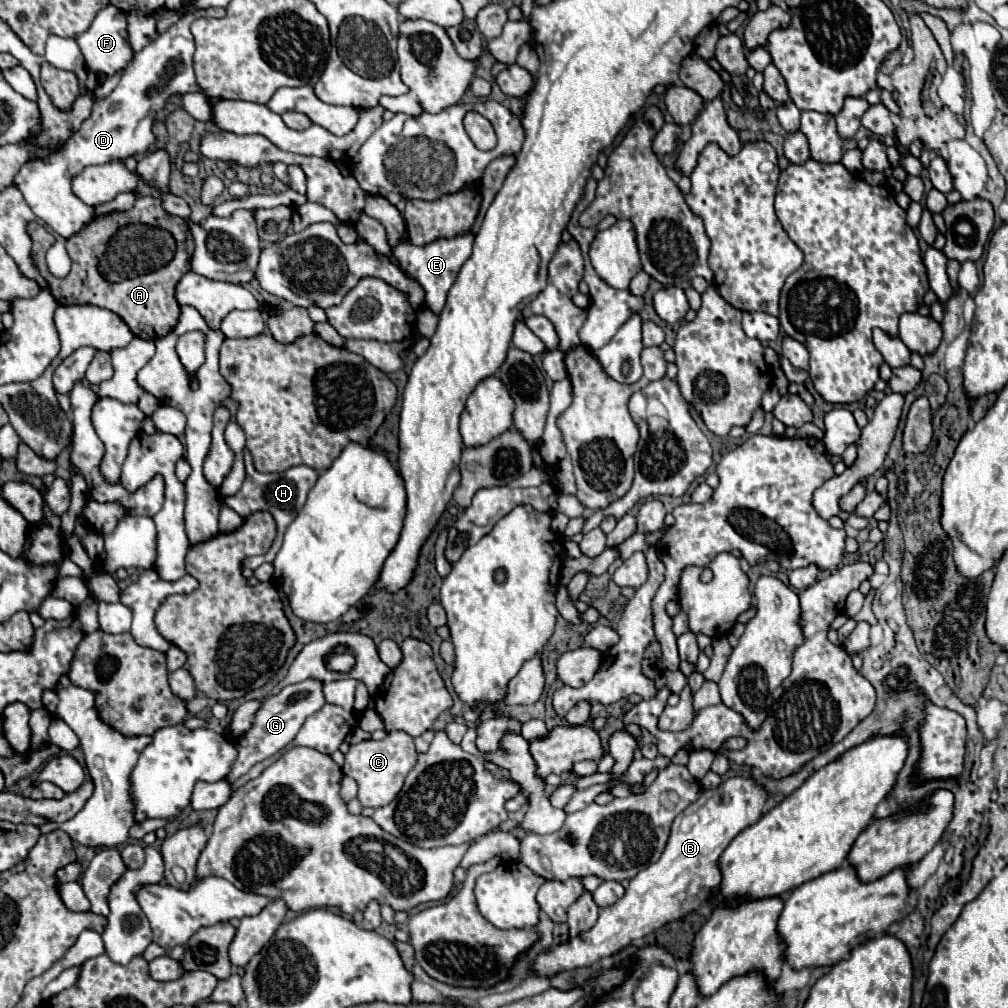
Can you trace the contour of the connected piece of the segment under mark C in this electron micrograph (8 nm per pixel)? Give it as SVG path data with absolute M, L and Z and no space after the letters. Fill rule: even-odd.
M390 731L382 741L360 741L356 745L350 745L350 751L346 753L346 761L342 765L344 775L352 777L358 783L358 801L362 807L384 807L388 805L396 793L400 793L404 779L408 771L416 763L416 749L414 739L408 737L404 731Z

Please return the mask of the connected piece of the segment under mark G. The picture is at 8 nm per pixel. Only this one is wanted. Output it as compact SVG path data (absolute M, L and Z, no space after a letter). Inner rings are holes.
M308 679L308 681L302 681L302 683L286 685L280 693L264 697L260 707L258 707L258 711L256 711L256 715L254 715L252 727L242 737L234 739L234 747L238 751L238 757L236 757L234 765L232 765L226 781L228 783L236 781L238 777L246 775L250 771L250 767L254 767L256 763L264 761L266 757L272 757L280 749L284 749L296 737L296 733L304 725L306 717L316 713L324 703L326 703L326 699L322 695L322 683L316 681L316 679Z

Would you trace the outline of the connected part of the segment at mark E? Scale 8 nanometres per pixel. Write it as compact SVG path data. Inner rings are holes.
M466 233L466 235L454 237L454 239L438 239L438 241L430 243L430 245L424 245L424 247L416 247L416 245L412 245L408 241L402 241L402 243L398 243L392 249L392 255L398 259L400 267L424 287L424 291L426 291L426 305L436 315L440 315L440 311L444 309L446 295L448 295L450 287L456 281L460 267L468 261L468 257L472 253L472 245L474 245L472 237L474 237L472 233Z

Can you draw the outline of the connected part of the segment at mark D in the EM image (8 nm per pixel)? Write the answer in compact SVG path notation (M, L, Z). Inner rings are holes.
M182 17L142 51L134 53L118 87L106 99L94 99L92 115L82 123L78 133L66 143L62 151L54 153L48 161L28 161L20 167L14 177L14 185L20 189L38 219L50 225L64 239L76 235L80 229L84 229L84 225L88 225L88 221L94 219L94 207L84 205L72 193L72 179L80 175L88 165L126 161L128 157L136 157L148 151L148 147L156 141L152 133L152 119L160 109L164 109L170 95L200 91L194 69L184 69L184 55L190 57L190 53L192 41L184 41Z

